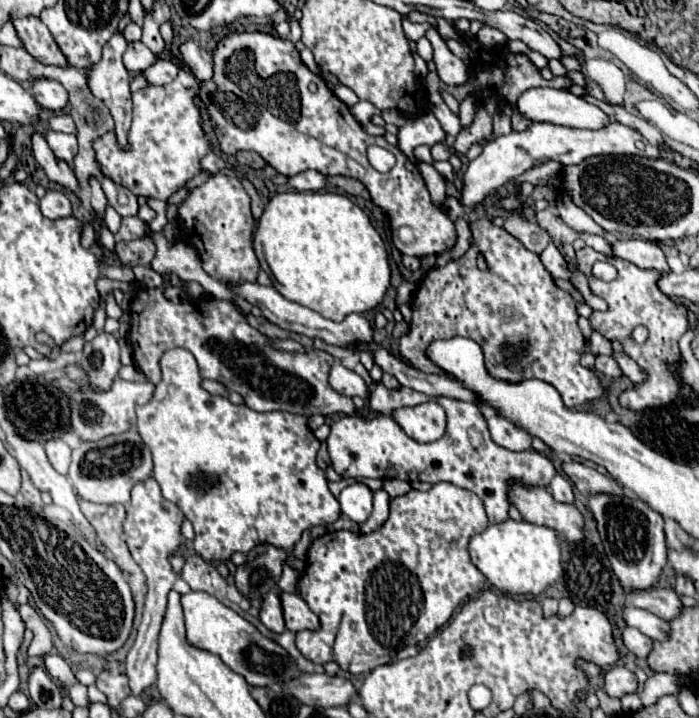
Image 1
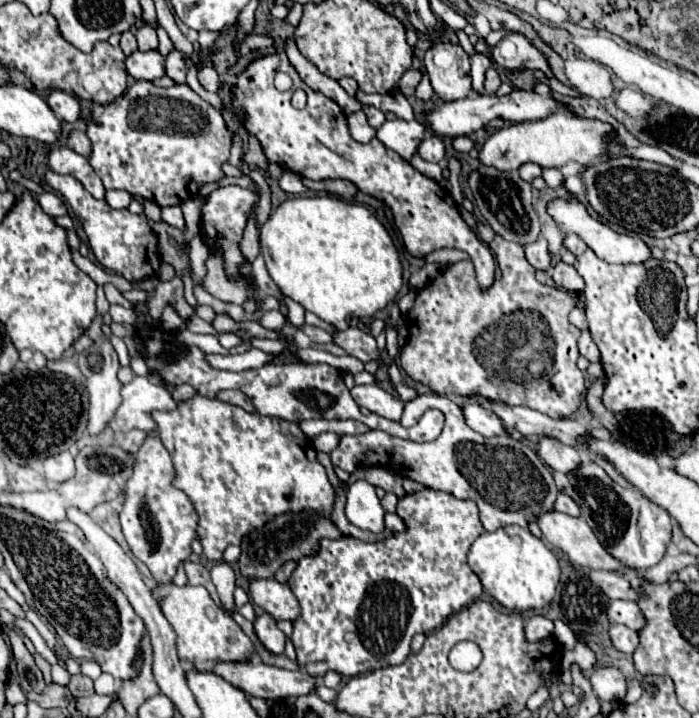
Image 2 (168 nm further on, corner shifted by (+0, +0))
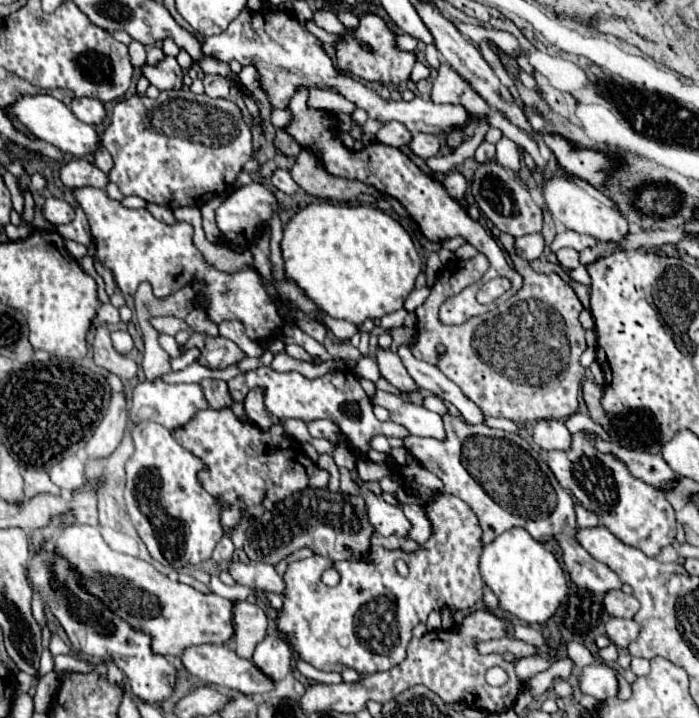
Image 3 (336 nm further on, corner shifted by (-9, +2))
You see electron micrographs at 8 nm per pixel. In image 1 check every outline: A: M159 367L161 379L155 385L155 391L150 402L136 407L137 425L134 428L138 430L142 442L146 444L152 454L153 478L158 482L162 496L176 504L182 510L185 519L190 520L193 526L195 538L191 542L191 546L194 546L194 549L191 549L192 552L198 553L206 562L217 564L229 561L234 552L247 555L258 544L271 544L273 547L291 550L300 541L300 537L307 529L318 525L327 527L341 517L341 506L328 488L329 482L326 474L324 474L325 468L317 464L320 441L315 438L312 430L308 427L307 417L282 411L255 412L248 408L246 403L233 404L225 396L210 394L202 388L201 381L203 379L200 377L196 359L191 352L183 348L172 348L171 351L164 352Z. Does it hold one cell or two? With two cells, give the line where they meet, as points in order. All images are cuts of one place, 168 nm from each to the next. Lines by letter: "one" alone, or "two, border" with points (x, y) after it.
A: one

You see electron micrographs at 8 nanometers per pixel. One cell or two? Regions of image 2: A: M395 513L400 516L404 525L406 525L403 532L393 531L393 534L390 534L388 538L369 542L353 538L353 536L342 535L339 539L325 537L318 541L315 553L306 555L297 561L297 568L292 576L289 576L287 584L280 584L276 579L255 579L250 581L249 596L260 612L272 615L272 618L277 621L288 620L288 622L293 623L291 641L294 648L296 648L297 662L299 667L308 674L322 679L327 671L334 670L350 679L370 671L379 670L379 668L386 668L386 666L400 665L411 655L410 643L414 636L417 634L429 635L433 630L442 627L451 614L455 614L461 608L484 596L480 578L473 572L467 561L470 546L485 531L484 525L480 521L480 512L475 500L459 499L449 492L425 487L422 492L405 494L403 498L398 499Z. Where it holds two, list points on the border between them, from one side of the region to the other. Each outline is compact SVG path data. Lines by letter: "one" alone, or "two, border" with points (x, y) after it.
A: two, border (287, 584), (295, 595), (300, 608), (300, 614), (293, 623)

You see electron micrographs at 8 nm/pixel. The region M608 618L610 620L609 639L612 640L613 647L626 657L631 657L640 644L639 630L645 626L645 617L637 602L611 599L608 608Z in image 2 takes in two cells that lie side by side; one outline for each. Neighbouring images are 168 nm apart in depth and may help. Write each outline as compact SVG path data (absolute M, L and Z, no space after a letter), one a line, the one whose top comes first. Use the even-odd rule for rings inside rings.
M611 599L608 608L610 623L623 624L631 630L641 630L645 626L645 617L637 602Z
M611 623L609 628L609 639L612 640L613 647L626 657L631 657L640 644L639 631L631 630L623 624Z

